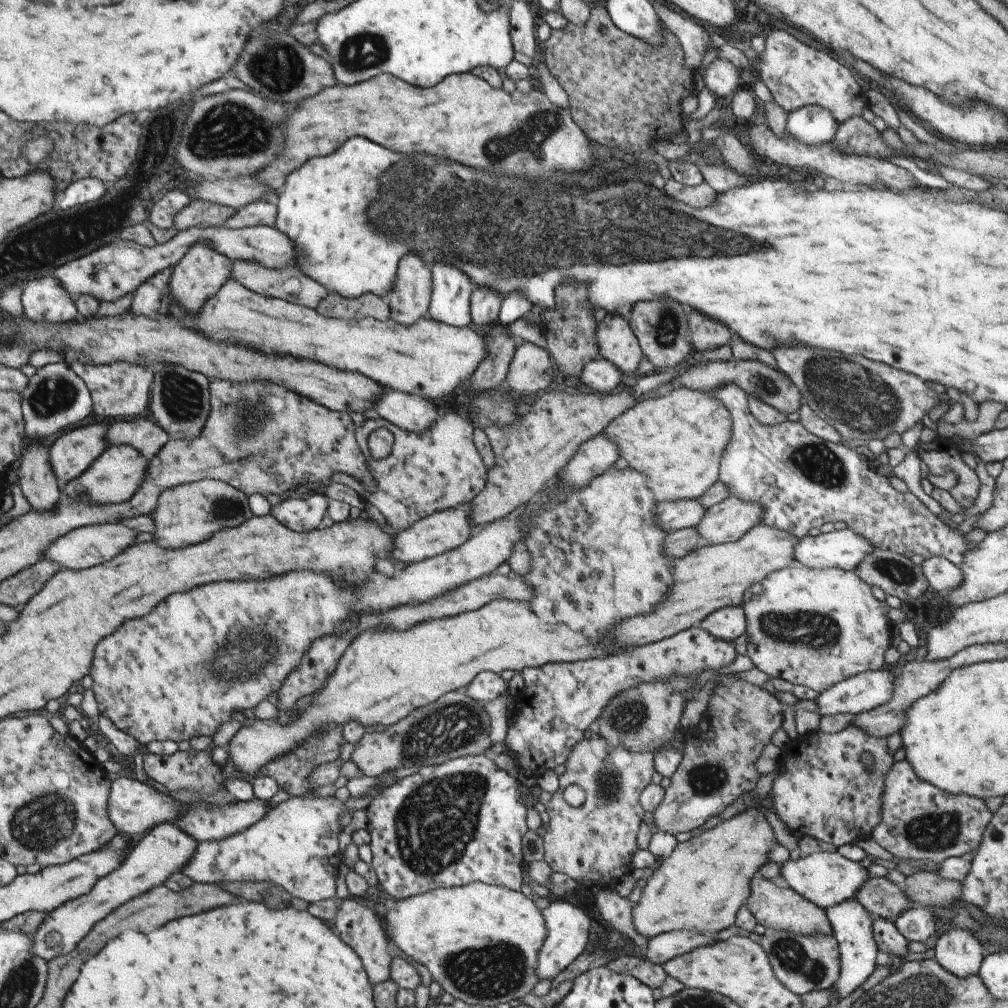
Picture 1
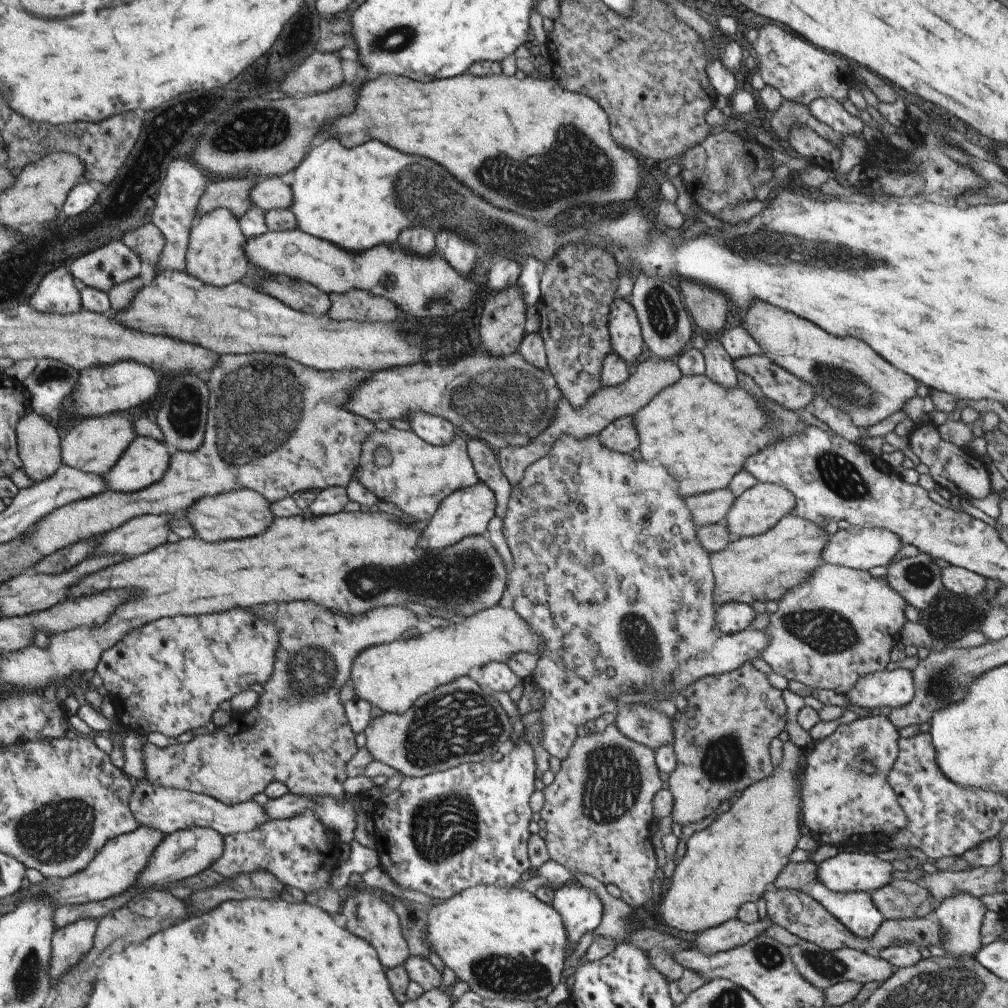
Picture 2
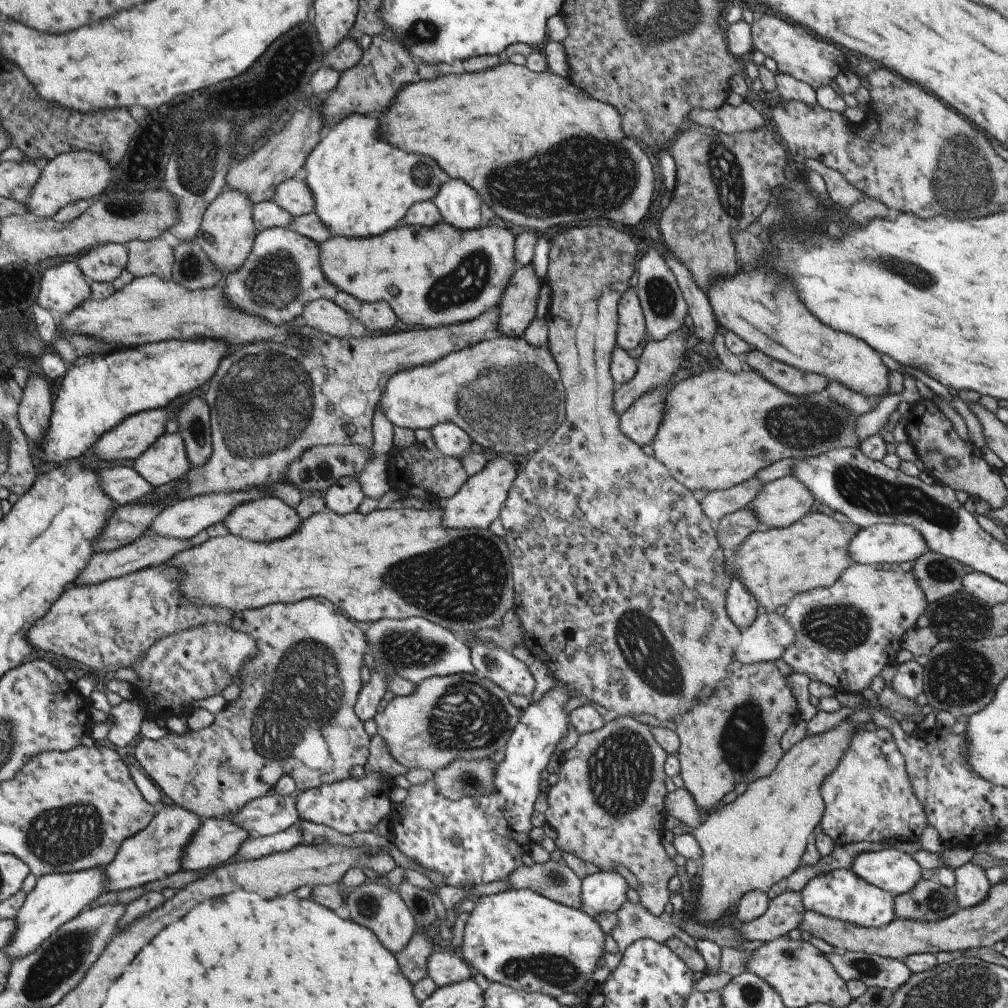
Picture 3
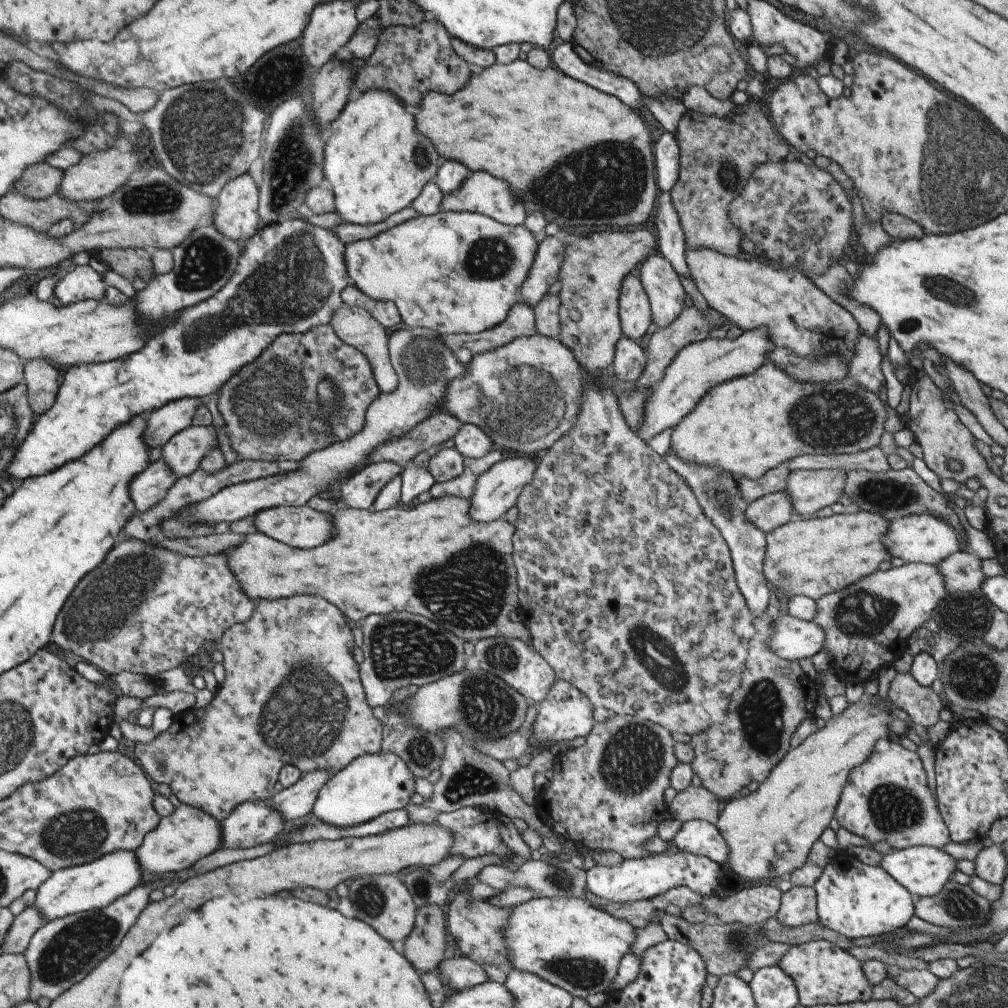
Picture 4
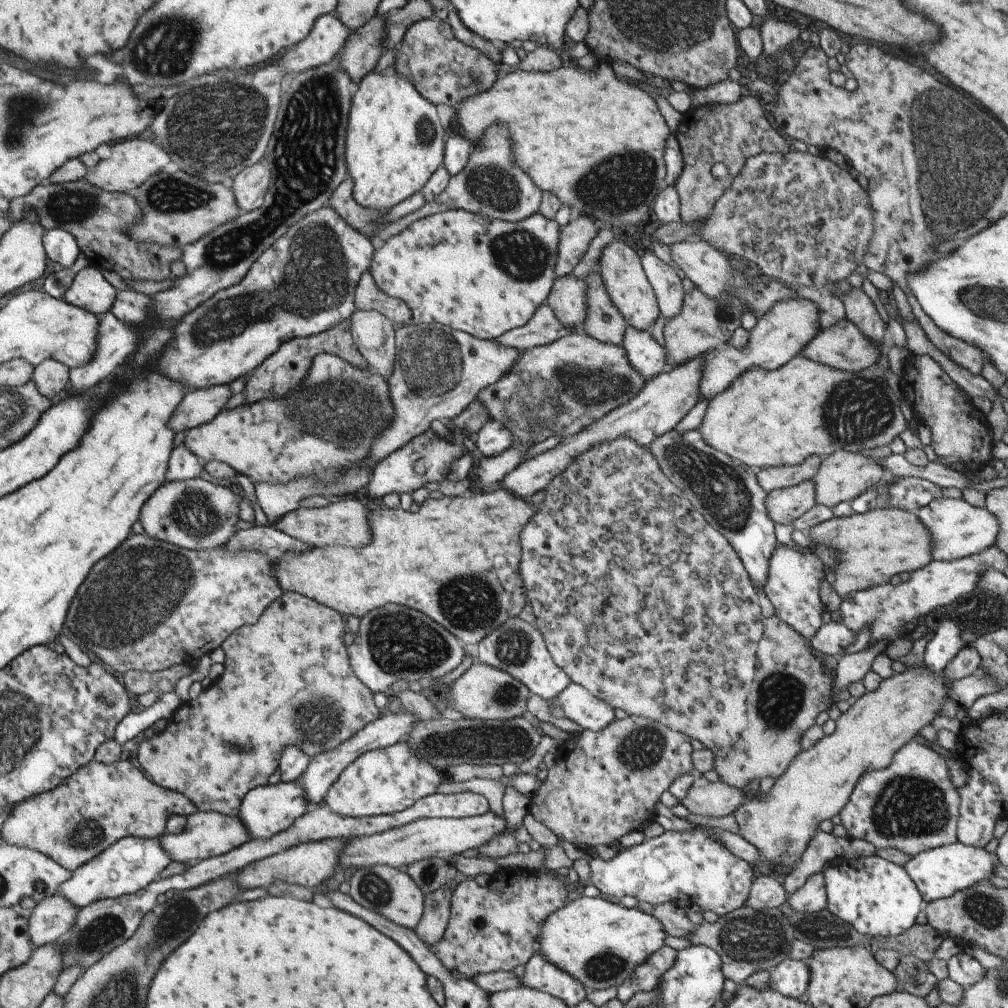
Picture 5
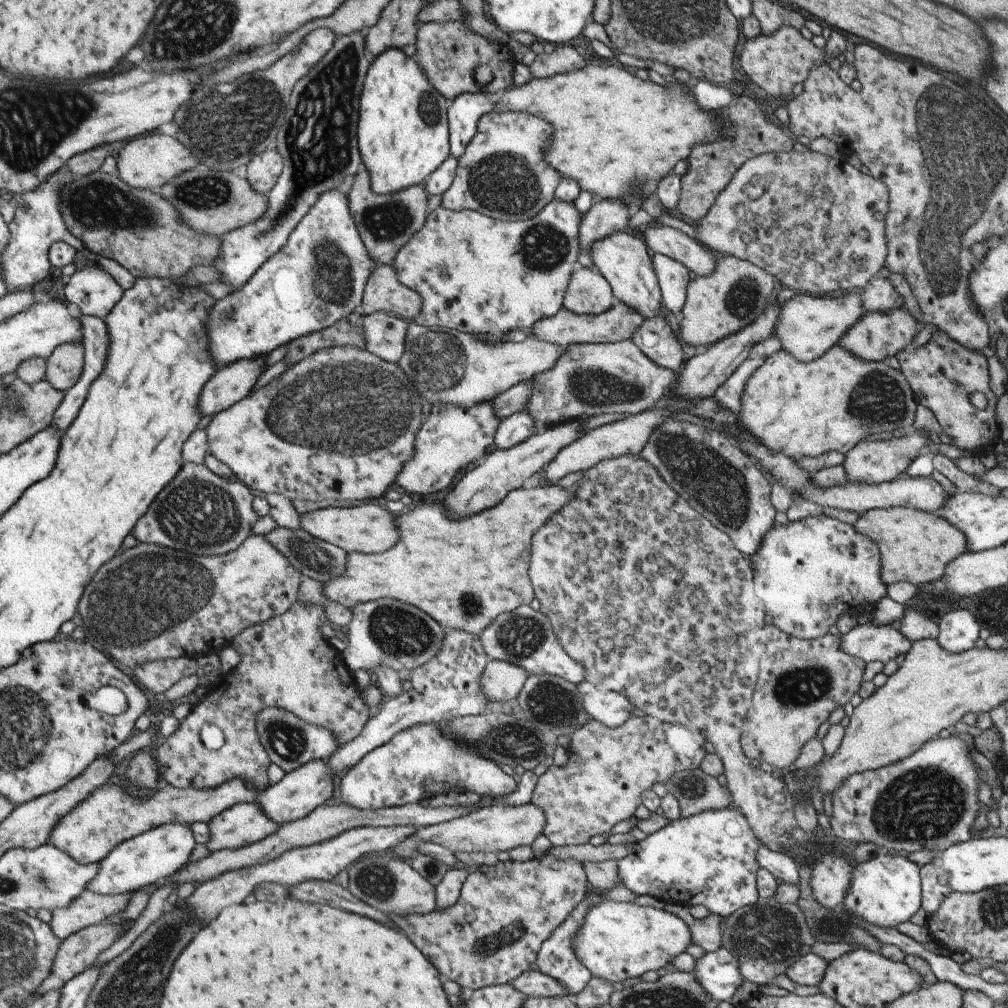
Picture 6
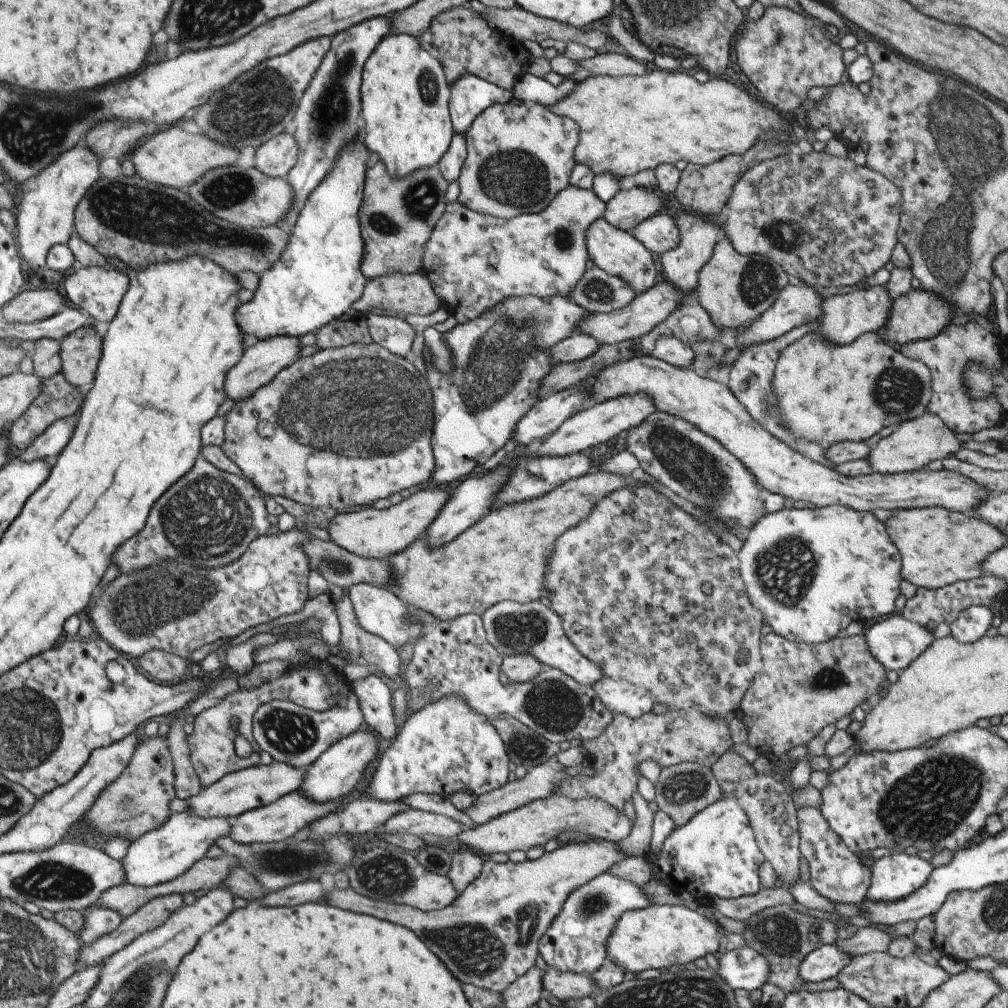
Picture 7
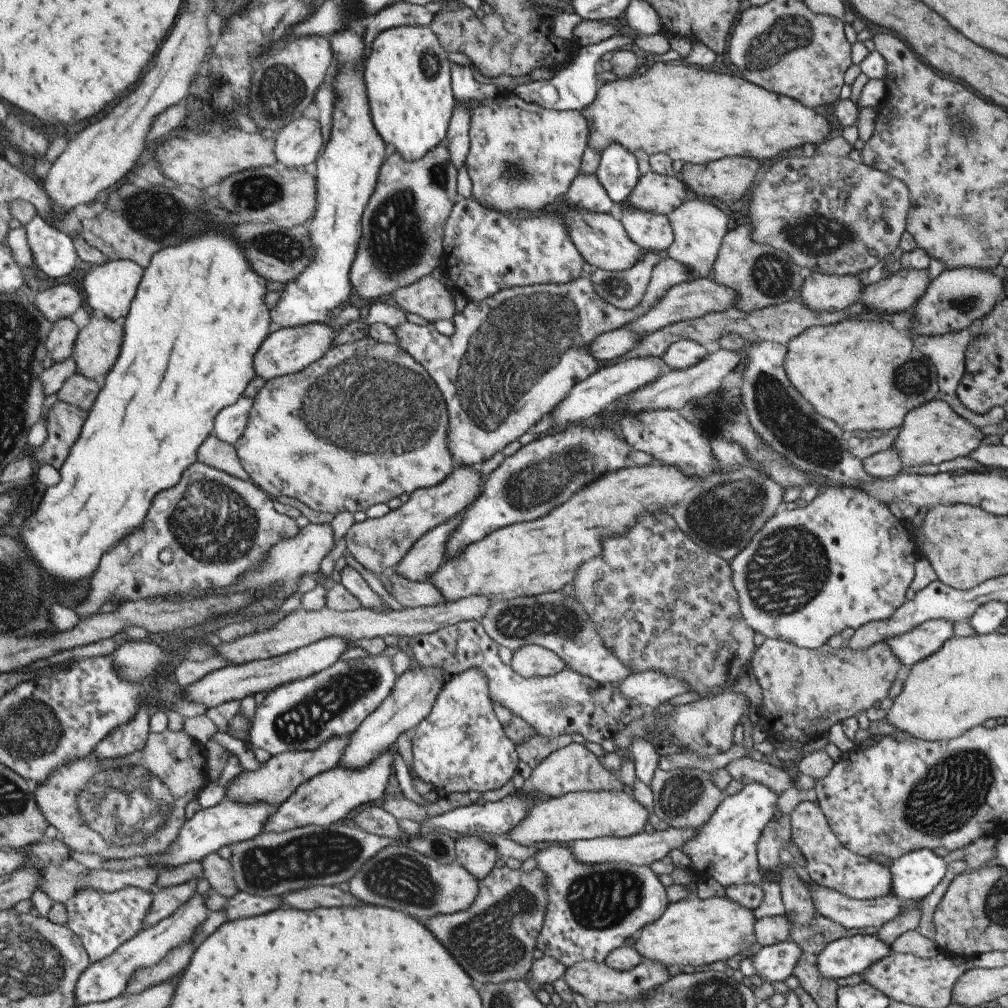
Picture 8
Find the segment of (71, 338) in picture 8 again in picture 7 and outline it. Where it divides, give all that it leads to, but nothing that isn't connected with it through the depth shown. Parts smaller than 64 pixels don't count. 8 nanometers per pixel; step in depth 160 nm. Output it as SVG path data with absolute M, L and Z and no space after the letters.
M43 337L30 344L29 356L36 377L45 380L56 372L60 372L60 346L58 342L55 339Z

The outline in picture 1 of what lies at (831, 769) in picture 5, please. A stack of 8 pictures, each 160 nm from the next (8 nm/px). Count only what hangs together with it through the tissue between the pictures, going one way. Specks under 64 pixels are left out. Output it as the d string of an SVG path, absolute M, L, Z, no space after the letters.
M746 807L728 820L677 843L659 868L653 868L639 901L630 914L636 941L669 931L693 931L706 935L734 924L738 908L747 900L750 880L768 862L768 852L776 842L763 812Z

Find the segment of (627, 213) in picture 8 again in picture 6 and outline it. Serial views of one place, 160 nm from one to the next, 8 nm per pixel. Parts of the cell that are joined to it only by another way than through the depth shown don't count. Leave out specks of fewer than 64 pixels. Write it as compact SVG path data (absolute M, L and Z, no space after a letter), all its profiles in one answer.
M647 226L641 240L647 249L683 264L695 276L709 276L715 268L715 258L707 248L669 226Z

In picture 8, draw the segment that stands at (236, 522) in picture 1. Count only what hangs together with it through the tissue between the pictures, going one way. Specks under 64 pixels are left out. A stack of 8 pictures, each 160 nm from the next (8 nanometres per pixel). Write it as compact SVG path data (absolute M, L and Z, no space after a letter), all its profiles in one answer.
M467 466L454 468L436 486L411 492L406 502L395 510L389 510L385 516L367 517L361 522L353 522L343 538L347 552L352 559L376 576L394 569L409 551L409 548L425 532L447 522L453 516L458 516L461 510L465 510L465 506L469 506L471 502L475 501L479 495L481 480L478 468L467 468Z

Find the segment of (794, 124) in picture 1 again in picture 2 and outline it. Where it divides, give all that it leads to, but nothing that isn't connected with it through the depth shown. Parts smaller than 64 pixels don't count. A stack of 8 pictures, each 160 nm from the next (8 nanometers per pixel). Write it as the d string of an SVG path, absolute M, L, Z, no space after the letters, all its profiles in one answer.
M829 97L814 99L808 106L808 111L814 116L813 122L827 123L840 135L859 135L864 125L871 126L872 121L864 123L859 117L852 117L840 102Z

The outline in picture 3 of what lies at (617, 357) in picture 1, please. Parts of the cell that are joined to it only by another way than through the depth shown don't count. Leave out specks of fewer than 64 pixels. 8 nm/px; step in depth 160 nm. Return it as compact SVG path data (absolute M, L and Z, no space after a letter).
M628 287L620 296L616 311L616 346L624 351L633 350L646 333L644 316L635 288Z

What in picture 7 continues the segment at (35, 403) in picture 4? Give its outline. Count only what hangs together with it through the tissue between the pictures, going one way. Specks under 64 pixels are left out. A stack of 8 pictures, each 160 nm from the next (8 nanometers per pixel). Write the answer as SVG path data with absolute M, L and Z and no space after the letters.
M81 327L75 329L71 334L65 335L58 343L60 346L60 373L69 384L77 387L84 396L93 385L102 338L99 337L94 327Z

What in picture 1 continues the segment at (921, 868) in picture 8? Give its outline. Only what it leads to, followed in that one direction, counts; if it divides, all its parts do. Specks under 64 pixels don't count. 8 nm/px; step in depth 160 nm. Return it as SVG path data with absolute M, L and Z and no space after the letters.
M855 898L831 905L824 911L840 952L840 973L838 979L831 986L832 1000L838 1001L851 994L875 968L875 956L877 956L878 950L872 933L874 916L871 916Z

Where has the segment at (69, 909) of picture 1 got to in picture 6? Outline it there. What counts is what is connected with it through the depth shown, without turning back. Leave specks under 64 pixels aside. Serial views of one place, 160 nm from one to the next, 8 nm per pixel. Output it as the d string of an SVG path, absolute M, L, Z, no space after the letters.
M325 759L313 760L313 762L307 762L307 764L303 764L292 772L284 773L283 778L277 784L269 785L263 791L260 791L253 803L257 804L263 810L263 814L279 827L307 816L317 806L328 802L337 778L334 779L329 774Z

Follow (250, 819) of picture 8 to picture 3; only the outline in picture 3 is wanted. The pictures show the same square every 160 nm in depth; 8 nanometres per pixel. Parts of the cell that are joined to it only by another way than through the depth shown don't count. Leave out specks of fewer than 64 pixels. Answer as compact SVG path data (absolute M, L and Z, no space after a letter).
M101 865L82 871L68 872L68 873L51 873L44 874L37 878L34 888L25 895L23 905L19 909L14 918L16 931L12 935L8 945L2 949L4 955L8 956L10 962L13 962L19 957L25 956L30 952L36 951L38 946L47 938L58 930L59 926L77 916L83 909L89 908L89 903L95 900L103 892L107 892L107 882L104 871L105 866Z

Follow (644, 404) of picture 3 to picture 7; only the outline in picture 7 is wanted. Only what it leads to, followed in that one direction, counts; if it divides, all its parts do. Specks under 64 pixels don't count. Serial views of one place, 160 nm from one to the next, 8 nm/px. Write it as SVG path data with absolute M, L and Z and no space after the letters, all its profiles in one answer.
M885 285L869 288L859 288L853 292L837 294L821 300L821 316L817 316L817 326L809 330L809 334L817 334L821 342L835 344L835 346L851 343L857 336L867 332L879 332L887 322L889 310L894 300L887 294Z

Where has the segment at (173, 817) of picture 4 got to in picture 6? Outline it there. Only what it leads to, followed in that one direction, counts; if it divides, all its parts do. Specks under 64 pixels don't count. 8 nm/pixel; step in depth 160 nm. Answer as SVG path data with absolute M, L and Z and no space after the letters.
M242 803L235 804L207 820L207 828L209 842L205 842L205 847L213 853L250 846L277 832L278 826L263 814L257 804Z

